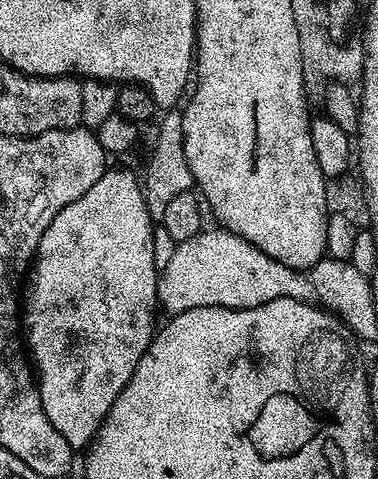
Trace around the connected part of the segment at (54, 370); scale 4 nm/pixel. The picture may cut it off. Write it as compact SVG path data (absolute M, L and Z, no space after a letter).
M107 168L80 200L72 200L48 224L33 259L34 271L29 271L28 278L34 283L24 294L24 342L36 371L44 412L52 420L52 428L75 452L85 451L93 442L116 396L154 339L160 273L153 263L154 227L139 175L137 178L130 170Z

